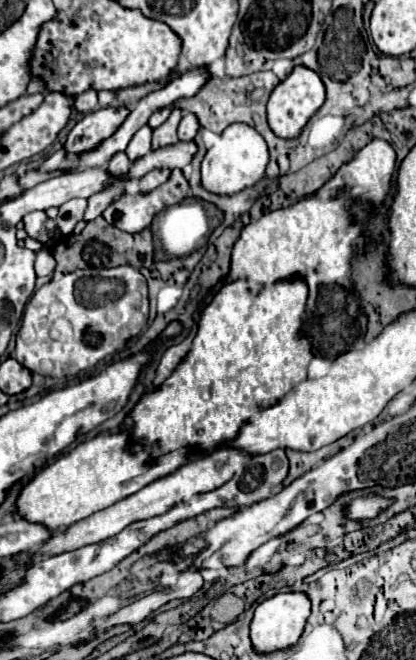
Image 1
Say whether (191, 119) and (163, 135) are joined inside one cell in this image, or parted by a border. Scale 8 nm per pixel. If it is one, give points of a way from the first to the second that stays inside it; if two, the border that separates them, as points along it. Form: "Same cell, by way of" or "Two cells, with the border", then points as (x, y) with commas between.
Two cells, with the border (179, 140), (177, 136), (177, 128), (179, 127), (180, 121), (182, 120), (183, 112)

